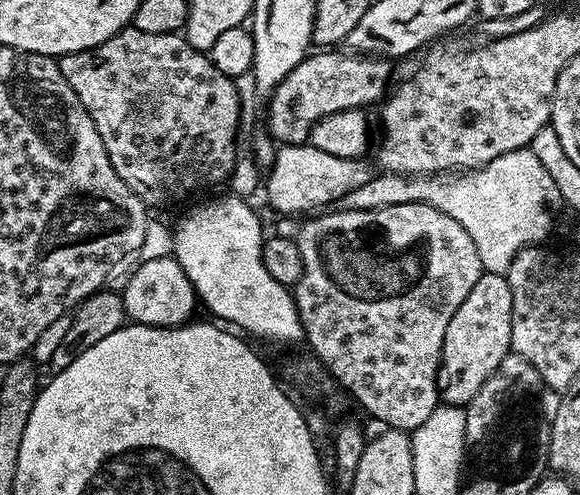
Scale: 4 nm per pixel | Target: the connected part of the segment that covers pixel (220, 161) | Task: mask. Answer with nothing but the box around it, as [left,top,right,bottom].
[58,26,241,209]

